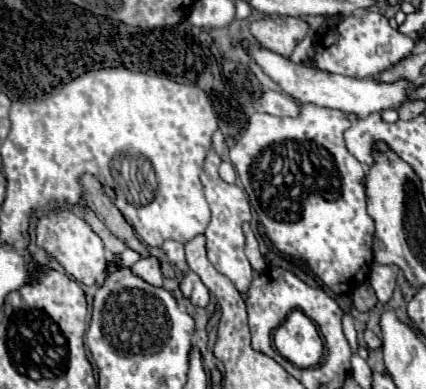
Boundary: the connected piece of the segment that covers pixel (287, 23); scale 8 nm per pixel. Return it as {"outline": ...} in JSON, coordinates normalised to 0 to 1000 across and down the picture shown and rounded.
{"outline":[[[620,44],[596,54],[587,80],[615,121],[681,147],[695,105],[723,90],[728,64],[704,44]]]}

